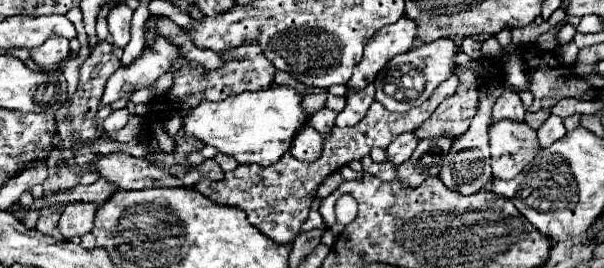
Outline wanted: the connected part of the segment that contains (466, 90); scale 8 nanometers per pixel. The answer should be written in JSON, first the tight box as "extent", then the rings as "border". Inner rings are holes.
{"extent":[414,66,482,138],"border":[[[462,66],[456,68],[456,74],[460,76],[460,88],[456,90],[454,96],[444,100],[434,110],[434,114],[414,132],[418,138],[436,138],[444,132],[450,132],[452,136],[460,136],[468,130],[470,120],[476,114],[478,88],[482,80]]]}

